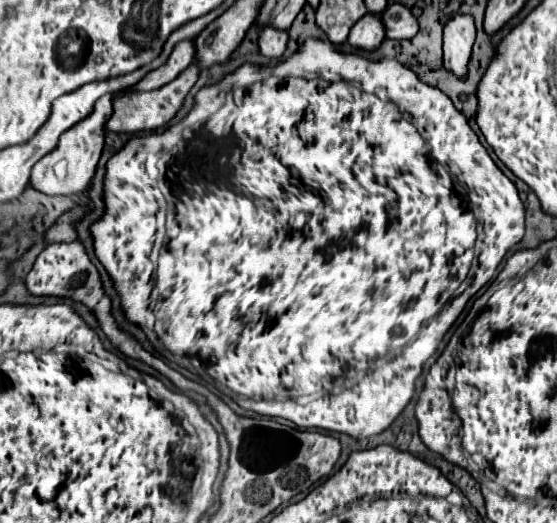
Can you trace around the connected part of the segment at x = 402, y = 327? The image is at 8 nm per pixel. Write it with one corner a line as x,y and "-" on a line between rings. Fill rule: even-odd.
311,36
311,38
307,38
307,40
305,40
305,42
303,42
303,44
301,44
301,46
299,46
299,50
297,50
297,52
295,52
295,54
293,54
293,56
289,56
289,58
287,58
287,60
281,60
281,62
279,62
279,64
275,64
275,66
269,66
269,68
261,68
261,66
257,66
257,65
254,65
254,64
250,64
250,63
246,63
246,64
244,64
244,65
242,65
242,66
241,66
241,67
239,67
239,68
237,68
237,70
235,70
235,71
234,71
234,72
232,72
232,73
231,73
231,74
229,74
229,75
227,75
227,76
226,76
226,77
224,77
224,78
223,78
223,79
222,79
222,80
219,80
219,82
218,82
218,83
216,83
216,84
214,84
214,85
211,85
211,86
206,86
206,87
203,87
203,88
202,88
202,89
201,89
201,90
200,90
200,91
199,91
199,92
198,92
198,93
197,93
197,95
196,95
196,97
195,97
195,104
194,104
194,106
193,106
193,108
192,108
192,109
191,109
191,111
190,111
190,112
189,112
189,113
188,113
188,114
187,114
187,116
186,116
186,117
184,117
184,118
183,118
183,119
182,119
182,120
181,120
181,121
180,121
180,122
179,122
179,123
177,123
177,124
175,124
175,126
171,126
171,128
167,128
167,130
165,130
165,132
161,132
161,134
149,134
149,136
137,136
137,138
131,138
131,140
129,140
129,142
127,142
127,144
125,144
125,146
123,146
123,148
121,148
121,150
119,150
119,152
115,152
115,154
113,154
113,156
111,156
111,158
109,158
109,162
107,162
107,172
105,172
105,184
103,184
103,202
105,202
105,214
103,214
103,216
101,216
101,218
99,218
99,220
97,220
97,222
95,222
95,226
93,226
93,228
91,228
91,236
93,236
93,242
95,242
95,256
97,256
97,258
99,258
99,262
101,262
101,264
103,264
103,266
105,266
105,270
107,270
107,272
109,272
109,276
111,276
111,278
113,278
113,280
115,280
115,290
117,290
117,294
119,294
119,298
121,298
121,306
123,306
123,312
125,312
125,318
127,318
127,320
129,320
129,322
133,322
133,324
137,324
137,326
139,326
139,328
141,328
141,330
143,330
143,332
145,332
145,334
147,334
147,338
149,338
149,340
153,340
153,338
155,338
155,341
154,341
154,343
153,343
153,345
154,345
154,347
155,347
155,349
156,349
156,351
157,351
157,352
158,352
158,353
159,353
159,354
161,354
161,353
162,353
162,351
163,351
163,349
164,349
164,346
165,346
165,348
167,348
167,350
169,350
169,352
171,352
171,354
183,354
183,356
186,356
186,357
187,357
187,359
186,359
186,360
187,360
187,361
186,361
186,360
185,360
185,366
186,366
186,367
187,367
187,365
186,365
186,363
187,363
187,364
188,364
188,365
189,365
189,367
190,367
190,366
191,366
191,365
192,365
192,367
193,367
193,361
192,361
192,363
191,363
191,359
192,359
192,360
193,360
193,356
195,356
195,358
199,358
199,360
201,360
201,364
203,364
203,366
205,366
205,370
207,370
207,374
209,374
209,376
211,376
211,378
212,378
212,379
213,379
213,380
214,380
214,385
215,385
215,387
216,387
216,388
217,388
217,389
218,389
218,390
219,390
219,391
220,391
220,392
222,392
222,393
224,393
224,394
225,394
225,395
227,395
227,396
228,396
228,397
230,397
230,398
232,398
232,399
233,399
233,400
234,400
234,401
235,401
235,402
236,402
236,403
237,403
237,404
239,404
239,406
241,406
241,408
245,408
245,410
253,410
253,412
257,412
257,414
263,414
263,416
271,416
271,418
285,418
285,420
291,420
291,422
293,422
293,424
295,424
295,426
299,426
299,428
321,428
321,430
329,430
329,432
339,432
339,434
349,434
349,436
353,436
353,438
369,438
369,436
375,436
375,434
381,434
381,432
383,432
383,430
387,430
387,428
389,428
389,426
391,426
391,424
393,424
393,420
395,420
395,418
397,418
397,416
399,416
399,414
401,414
401,412
403,412
403,410
405,410
405,406
407,406
407,404
409,404
409,402
411,402
411,398
413,398
413,394
415,394
415,384
417,384
417,378
419,378
419,376
421,376
421,372
423,372
423,366
425,366
425,362
427,362
427,360
429,360
429,358
431,358
431,356
433,356
433,354
435,354
435,350
437,350
437,346
439,346
439,342
441,342
441,338
443,338
443,336
445,336
445,334
447,334
447,330
449,330
449,328
451,328
451,326
453,326
453,324
455,324
455,320
457,320
457,318
459,318
459,314
461,314
461,312
463,312
463,310
465,310
465,306
467,306
467,302
469,302
469,300
471,300
471,298
473,298
473,296
475,296
475,294
477,294
477,292
479,292
479,290
481,290
481,288
483,288
483,286
485,286
485,284
489,284
489,282
491,282
491,280
493,280
493,278
495,278
495,276
497,276
497,274
498,274
498,272
499,272
499,270
500,270
500,268
501,268
501,267
502,267
502,265
501,265
501,264
503,264
503,260
505,260
505,256
507,256
507,252
509,252
509,250
511,250
511,248
513,248
513,246
515,246
515,244
519,244
519,242
521,242
521,240
523,240
523,236
525,236
525,206
523,206
523,202
521,202
521,198
519,198
519,192
517,192
517,188
515,188
515,184
513,184
513,182
511,182
511,180
509,180
509,178
507,178
507,176
505,176
505,174
503,174
503,172
501,172
501,170
499,170
499,168
497,168
497,164
495,164
495,162
493,162
493,160
491,160
491,156
489,156
489,154
487,154
487,150
485,150
485,148
483,148
483,144
481,144
481,142
479,142
479,138
477,138
477,134
475,134
475,132
473,132
473,130
471,130
471,126
469,126
469,122
467,122
467,118
465,118
465,116
463,116
463,114
461,114
461,112
459,112
459,110
457,110
457,108
455,108
455,106
453,106
453,102
451,102
451,98
449,98
449,96
447,96
447,94
443,94
443,92
441,92
441,90
439,90
439,88
433,88
433,86
429,86
429,84
425,84
425,82
421,82
421,80
419,80
419,76
417,76
417,74
415,74
415,72
413,72
413,70
409,70
409,68
407,68
407,66
403,66
403,64
399,64
399,62
397,62
397,60
393,60
393,58
383,58
383,60
379,60
379,62
373,62
373,60
367,60
367,58
363,58
363,56
359,56
359,54
353,54
353,56
355,56
355,58
347,58
347,60
345,60
345,58
343,58
343,60
341,60
341,54
343,54
343,56
345,56
345,52
339,52
339,50
335,50
335,48
333,48
333,44
331,44
331,42
329,42
329,40
321,40
321,38
313,38
313,36
-
221,112
225,112
225,114
227,114
227,116
225,116
225,118
221,118
-
193,119
199,119
199,124
191,124
191,122
193,122
-
189,124
191,124
191,128
189,128
189,130
191,130
191,132
193,132
193,134
191,134
191,138
189,138
189,140
187,140
187,142
185,142
185,146
183,146
183,150
181,150
181,154
179,154
179,156
173,156
173,164
167,164
167,166
169,166
169,168
171,168
171,176
173,176
173,178
171,178
171,180
175,180
175,184
173,184
173,186
171,186
171,194
173,194
173,200
175,200
175,204
181,204
181,208
183,208
183,210
181,210
181,216
179,216
179,218
169,218
169,222
167,222
167,226
165,226
165,246
163,246
163,248
161,248
161,252
159,252
159,266
157,266
157,276
161,276
161,278
165,278
165,282
175,282
175,284
177,284
177,286
179,286
179,292
181,292
181,294
179,294
179,302
177,302
177,304
183,304
183,306
185,306
185,310
177,310
177,312
175,312
175,310
173,310
173,320
171,320
171,326
169,326
169,328
171,328
171,330
165,330
165,332
159,332
159,330
155,330
155,332
157,332
157,336
155,336
155,332
153,332
153,326
157,326
157,324
155,324
155,314
153,314
153,310
151,310
151,292
153,292
153,264
151,264
151,260
149,260
149,252
151,252
151,246
153,246
153,244
154,244
154,242
155,242
155,238
156,238
156,232
157,232
157,226
156,226
156,214
157,214
157,198
155,198
155,190
157,190
157,174
159,174
159,168
157,168
157,162
159,162
159,158
161,158
161,156
163,156
163,152
167,152
167,150
171,150
171,146
175,146
175,144
177,144
177,142
179,142
179,140
181,140
181,128
185,128
185,126
189,126
-
480,224
485,224
485,226
483,226
483,228
485,228
485,240
483,240
483,250
481,250
481,256
479,256
479,258
481,258
481,266
479,266
479,259
478,259
478,257
476,257
476,258
475,258
475,240
477,240
477,227
478,227
478,226
479,226
479,225
480,225
-
299,396
311,396
311,398
309,398
309,400
303,400
303,404
299,404
299,402
297,402
297,400
295,400
295,398
299,398

